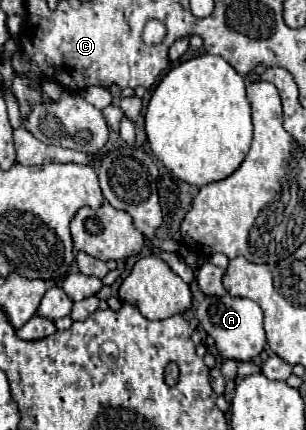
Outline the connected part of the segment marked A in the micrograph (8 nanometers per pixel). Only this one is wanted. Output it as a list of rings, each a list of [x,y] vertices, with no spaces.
[[[204,297],[204,301],[196,309],[196,317],[200,325],[206,329],[206,333],[216,341],[216,349],[224,359],[234,359],[234,361],[252,361],[256,359],[264,345],[266,345],[266,335],[262,327],[262,309],[256,301],[252,299],[242,299],[242,297]]]

